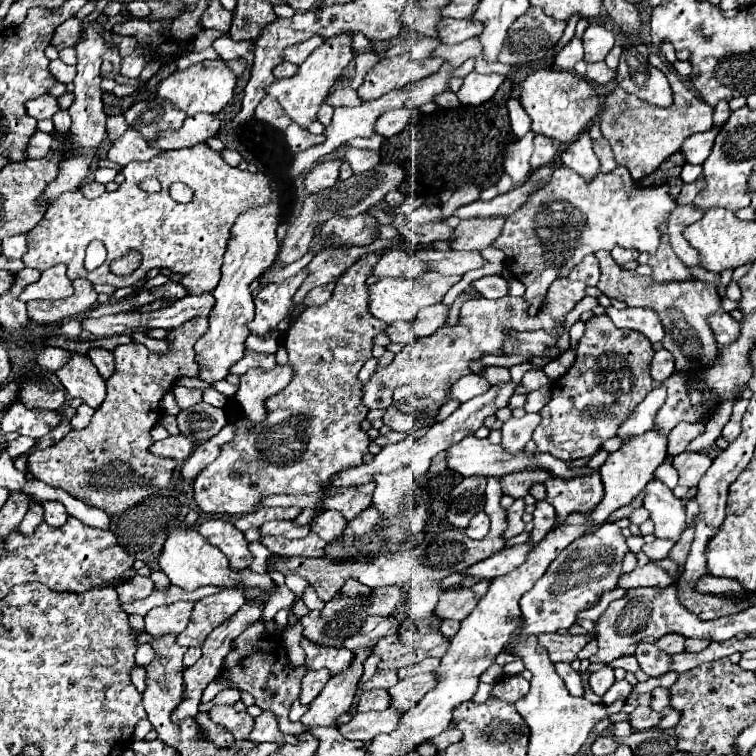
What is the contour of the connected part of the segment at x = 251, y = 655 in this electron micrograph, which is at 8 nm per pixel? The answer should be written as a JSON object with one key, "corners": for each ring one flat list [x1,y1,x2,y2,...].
{"corners":[[260,620,254,622,254,626,248,626,246,632,242,632,234,640,232,650,226,656,220,674,232,680,232,688,250,692,262,710,274,712,278,716,278,724,282,732,298,736,306,730,306,726,300,722,290,722,288,712,296,696,300,696,300,680,306,672,306,666,292,668,290,662,286,662,286,650,282,648,282,644,276,638,262,638,262,632,264,632,264,626]]}

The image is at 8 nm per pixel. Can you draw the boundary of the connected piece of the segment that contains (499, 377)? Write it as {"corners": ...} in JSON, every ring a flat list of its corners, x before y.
{"corners":[[484,366,482,376,484,376,490,384,508,382,508,368,500,368,500,366]]}

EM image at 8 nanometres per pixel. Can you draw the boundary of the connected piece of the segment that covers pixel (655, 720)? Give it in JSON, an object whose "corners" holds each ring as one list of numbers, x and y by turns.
{"corners":[[636,706,636,710,630,714,630,724,638,732,658,726,660,720,662,720,662,714,654,712,650,706]]}

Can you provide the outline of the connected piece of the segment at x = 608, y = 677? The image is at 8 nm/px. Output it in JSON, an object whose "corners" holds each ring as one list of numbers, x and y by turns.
{"corners":[[604,666,602,670,590,674,590,688,598,696,604,696,612,684,614,684,614,670,610,666]]}

